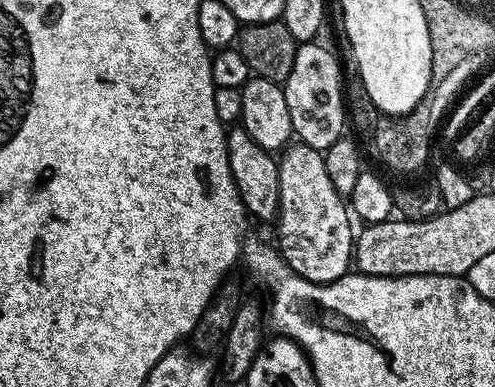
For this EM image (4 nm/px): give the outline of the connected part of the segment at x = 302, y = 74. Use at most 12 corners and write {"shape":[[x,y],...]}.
{"shape":[[297,45],[282,85],[295,137],[325,152],[343,137],[337,55]]}

